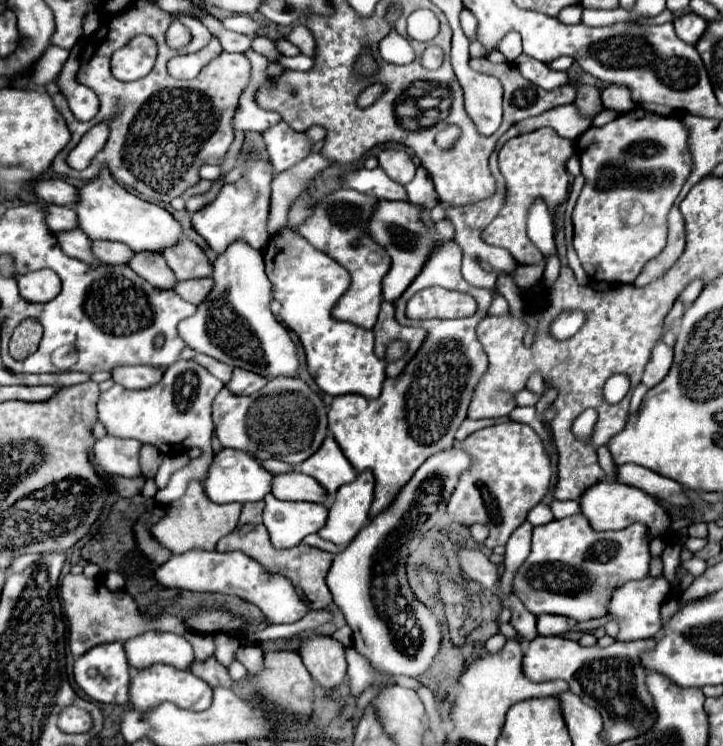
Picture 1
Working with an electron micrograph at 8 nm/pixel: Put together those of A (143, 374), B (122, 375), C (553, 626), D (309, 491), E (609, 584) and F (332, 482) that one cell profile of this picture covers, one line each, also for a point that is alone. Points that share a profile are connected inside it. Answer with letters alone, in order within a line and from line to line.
A B
C
D
E
F

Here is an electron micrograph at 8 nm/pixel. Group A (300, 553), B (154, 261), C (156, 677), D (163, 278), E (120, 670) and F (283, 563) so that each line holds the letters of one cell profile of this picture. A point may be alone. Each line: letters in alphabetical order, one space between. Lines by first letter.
A F
B D
C
E

